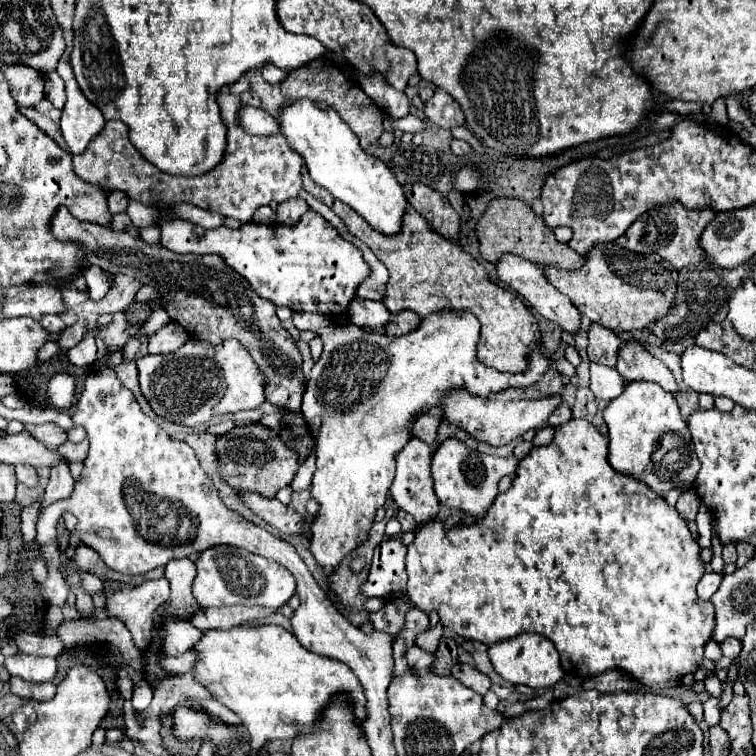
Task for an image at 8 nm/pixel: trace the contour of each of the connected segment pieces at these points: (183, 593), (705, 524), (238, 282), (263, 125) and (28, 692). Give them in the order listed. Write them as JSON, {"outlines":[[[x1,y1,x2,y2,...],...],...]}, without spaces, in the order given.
{"outlines":[[[189,557,173,559,165,567,165,579,169,579,169,585,171,585,171,597,167,603,163,603,157,609,155,623,157,621,177,621,177,619,189,621,191,619,191,615,199,609,199,605,195,605,195,599,191,595,195,576,196,566]],[[701,505,697,515,697,527,699,527,699,547,711,547,711,513,705,505]],[[65,207,55,213,55,219,51,221,51,231,57,239,63,239,63,241,71,239,71,241,79,243,89,257,89,265,99,265,105,271,131,275,131,277,139,279,143,285,155,287,161,293,161,299,165,303,165,309,167,309,167,315,171,317,171,321,179,323,191,337,207,341,207,343,215,343,215,345,219,345,223,339,231,339,231,337,237,339,251,353,259,371,263,371,263,375,267,375,267,401,273,403,275,407,283,407,291,413,301,413,301,399,305,393,307,377,301,371,303,357,301,357,301,351,297,349,297,343,281,327,281,321,275,315,277,307,273,303,267,303,265,299,259,299,259,295,255,295,255,291,249,287,247,279,243,279,235,271,227,269,223,259,219,259,217,255,179,255,179,253,167,251,165,247,159,247,159,245,147,245,143,239,137,239,137,237,129,235,127,231,117,233,109,227,83,223,79,219,75,219]],[[243,107,243,111,239,111,239,121,249,135,279,135,279,121,263,109]],[[11,677,9,681,11,693,25,697,25,699,35,699,35,701,49,701,55,695,55,685,49,683,31,683,21,677]]]}

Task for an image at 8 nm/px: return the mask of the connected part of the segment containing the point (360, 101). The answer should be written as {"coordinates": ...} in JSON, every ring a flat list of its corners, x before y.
{"coordinates":[[313,61,307,67,301,67,299,71,289,71,287,77,281,83,281,91,285,97,285,103,293,103,299,99,313,99,313,101,323,101,331,109,335,109,341,119,353,129,353,133,359,137,361,145,371,145,379,139,383,133,383,121,385,121,385,111,381,111,353,81,349,81,335,65,327,61]]}

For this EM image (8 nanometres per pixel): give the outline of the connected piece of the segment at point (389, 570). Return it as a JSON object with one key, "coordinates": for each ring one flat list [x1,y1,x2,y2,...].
{"coordinates":[[385,539,375,547,373,563,367,581,361,585,361,595,397,599,405,593,407,571,405,571,407,547,401,539]]}

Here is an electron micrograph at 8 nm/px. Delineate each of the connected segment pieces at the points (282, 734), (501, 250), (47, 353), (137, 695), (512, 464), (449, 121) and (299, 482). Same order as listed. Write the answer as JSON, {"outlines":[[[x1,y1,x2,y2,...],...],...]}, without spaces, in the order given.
{"outlines":[[[259,625,259,627,233,627,233,629,229,629,229,631,205,631,205,633,203,633,203,639,201,639,193,649,197,651,197,655,199,655,199,659,201,659,201,661,193,667,195,679,197,679,199,683,203,683,203,685,209,689,209,693,211,693,217,701,221,701,223,705,227,705,231,711,235,711,235,713,243,719,243,725,249,729,249,735,251,735,251,753,253,753,253,755,263,747,263,743,267,743,267,741,271,741,271,739,295,739,297,735,309,735,309,733,313,733,313,731,315,731,315,725,319,723,319,719,321,719,321,715,323,715,323,711,331,705,333,697,337,697,337,695,345,695,345,697,349,699,349,703,351,703,351,707,353,707,355,723,361,725,361,723,367,719,367,709,365,709,365,703,367,703,367,701,365,701,365,693,363,693,363,687,361,687,359,679,351,673,351,669,349,669,347,665,339,663,339,661,323,659,321,655,315,655,313,651,307,651,307,649,295,639,295,635,289,633,289,631,285,631,283,627,277,627,277,625]],[[503,197,503,199,491,201,489,209,485,211,485,215,481,217,481,221,477,225,477,237,479,237,481,255,491,263,497,263,505,253,519,255,519,257,523,257,531,263,537,263,537,265,559,267,565,271,579,271,585,263,585,257,571,251,569,245,557,243,553,231,543,223,543,219,539,219,519,199,505,199]],[[47,342,39,350,37,360,39,363,48,361,53,358,59,351,57,342]],[[141,681,141,683,135,687,131,705,133,705,133,709,147,709,149,703,151,703,151,699,153,699,153,691,151,691,151,687,149,687,145,681]],[[447,439,441,443,441,447,433,453,431,459,431,473,433,473,433,487,441,501,441,505,449,505,453,509,463,511,465,515,471,515,475,519,481,519,487,515,489,507,493,505,495,497,499,495,497,483,505,475,513,475,517,469,517,458,514,455,509,457,493,457,483,455,473,449,467,449,457,439]],[[435,89,435,95,425,103,425,117,439,127,451,129,455,125,465,125,465,115,443,89]],[[315,453,299,467,295,479,291,481,291,487,295,491,303,491,303,489,309,489,311,487,311,479,313,479,313,473,315,473]]]}

